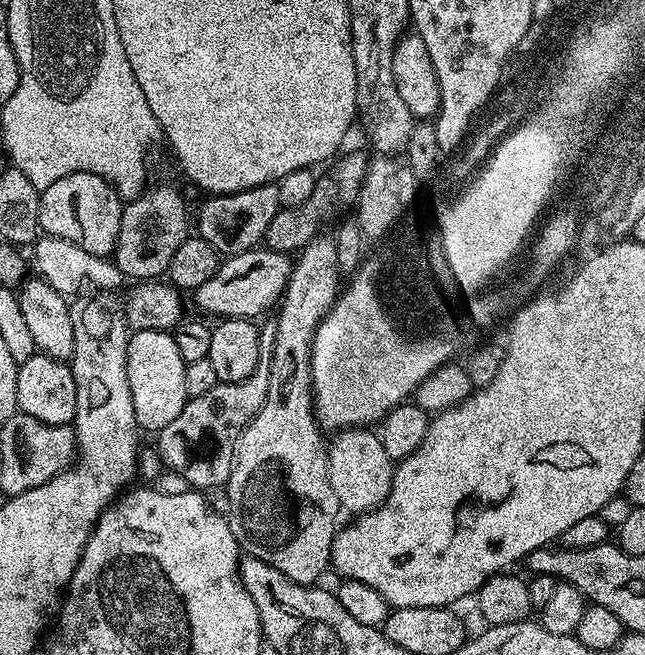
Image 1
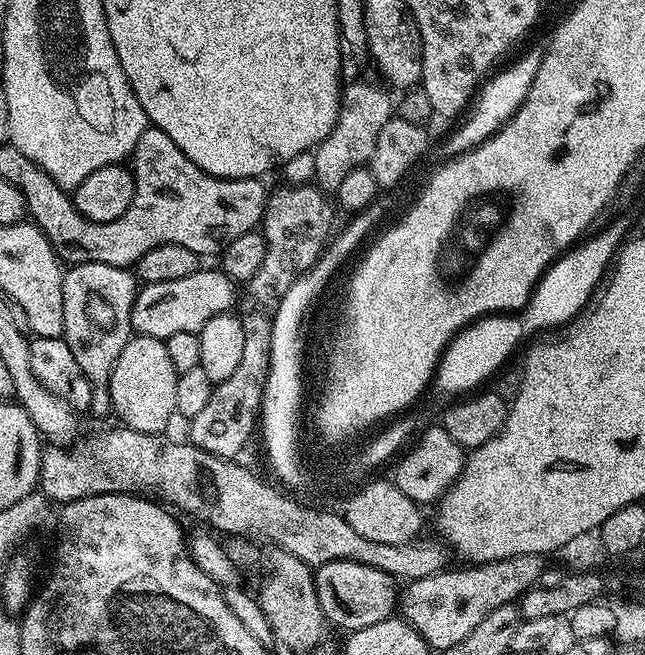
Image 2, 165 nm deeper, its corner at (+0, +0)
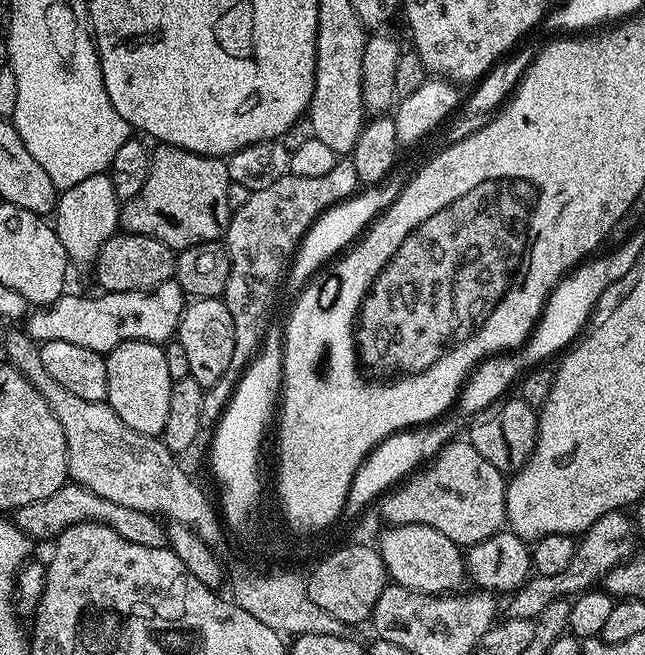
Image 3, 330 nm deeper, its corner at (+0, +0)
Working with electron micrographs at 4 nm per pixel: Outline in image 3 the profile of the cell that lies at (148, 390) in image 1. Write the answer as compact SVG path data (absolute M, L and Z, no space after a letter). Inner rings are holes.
M126 340L106 356L106 403L134 430L143 436L159 437L160 431L166 426L166 413L170 407L170 390L172 379L170 369L166 366L166 354L159 344L151 344L145 340Z

